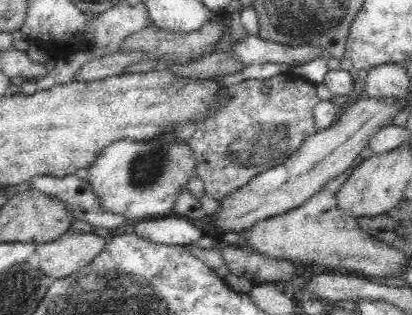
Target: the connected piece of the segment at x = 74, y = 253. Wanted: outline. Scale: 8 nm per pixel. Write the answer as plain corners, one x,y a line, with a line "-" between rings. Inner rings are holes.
66,231
50,242
37,244
35,259
46,276
56,280
73,275
102,252
108,238
103,232

